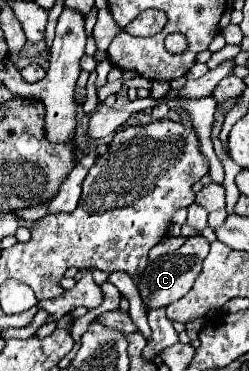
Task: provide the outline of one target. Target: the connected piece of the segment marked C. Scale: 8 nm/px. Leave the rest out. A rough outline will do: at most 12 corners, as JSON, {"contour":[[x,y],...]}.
{"contour":[[190,236],[150,262],[138,286],[150,308],[194,286],[210,242]]}

